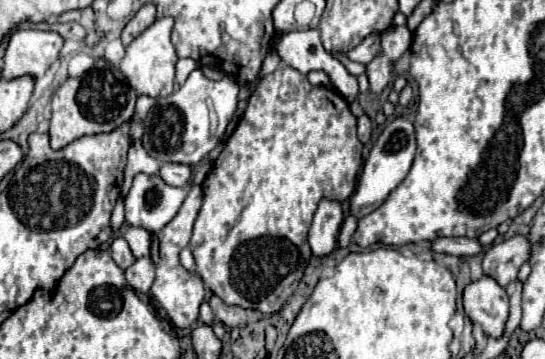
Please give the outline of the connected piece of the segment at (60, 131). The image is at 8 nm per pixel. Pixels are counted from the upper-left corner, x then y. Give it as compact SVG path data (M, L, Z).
M99 58L95 62L95 70L79 78L67 78L55 90L53 116L51 116L51 128L49 128L51 148L59 150L81 136L107 134L107 132L117 130L123 122L131 120L135 112L135 100L137 100L137 94L129 86L121 70L113 66L111 62L107 62L105 58Z

